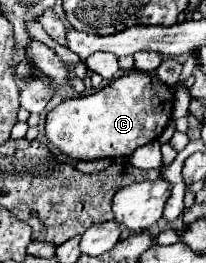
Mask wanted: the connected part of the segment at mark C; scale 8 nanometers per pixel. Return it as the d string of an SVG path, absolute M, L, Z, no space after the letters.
M130 71L120 79L110 81L104 89L66 99L46 115L44 135L64 155L76 161L90 161L100 157L128 157L136 147L160 137L170 121L174 91L162 85L156 75Z

